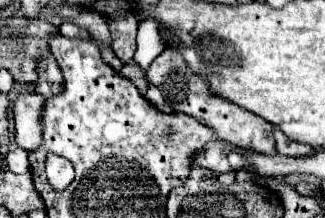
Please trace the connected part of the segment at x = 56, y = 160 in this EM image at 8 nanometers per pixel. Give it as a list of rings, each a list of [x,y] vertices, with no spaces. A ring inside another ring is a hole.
[[[48,155],[45,162],[45,171],[48,175],[48,183],[58,191],[64,191],[74,181],[73,165],[64,157]]]

